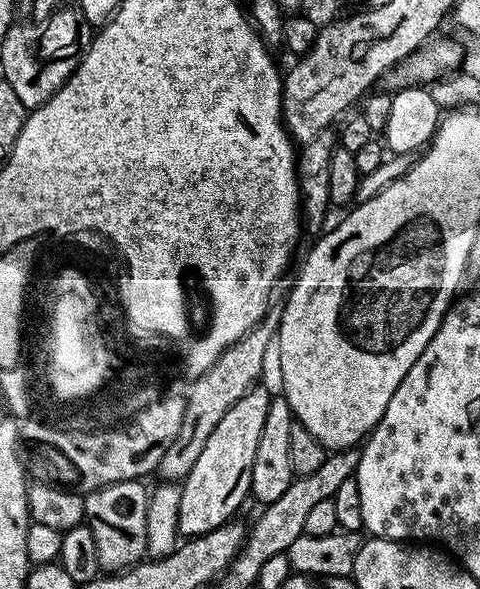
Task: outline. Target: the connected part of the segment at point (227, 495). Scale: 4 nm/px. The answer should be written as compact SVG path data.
M263 387L250 389L229 411L225 411L225 419L217 423L213 435L209 435L197 463L193 463L193 471L181 483L181 503L179 531L184 538L199 537L203 533L213 531L226 525L238 514L241 503L250 494L251 476L253 475L253 455L257 455L257 443L261 443L261 430L265 427L265 415L269 415L269 403L272 394L266 393Z

